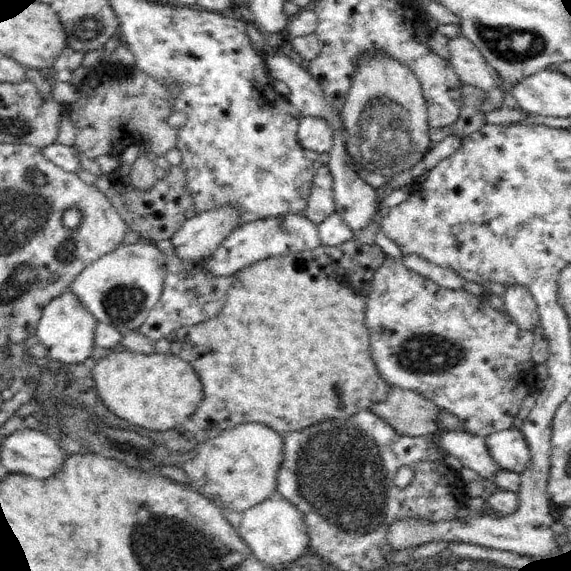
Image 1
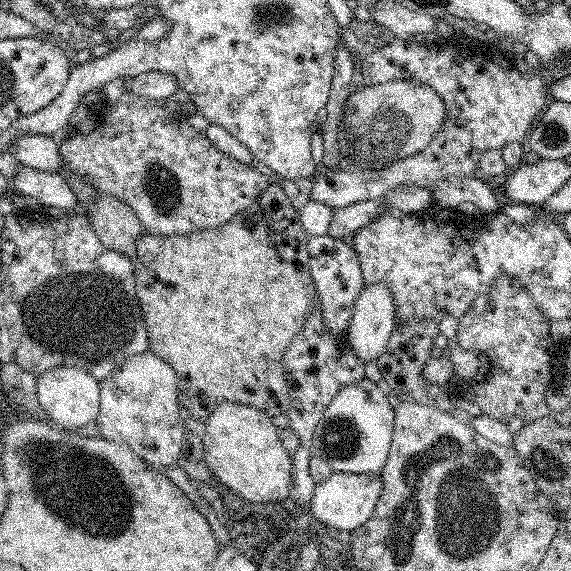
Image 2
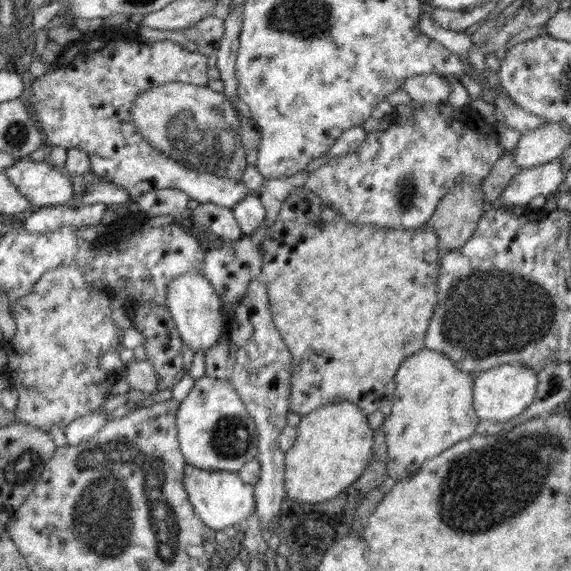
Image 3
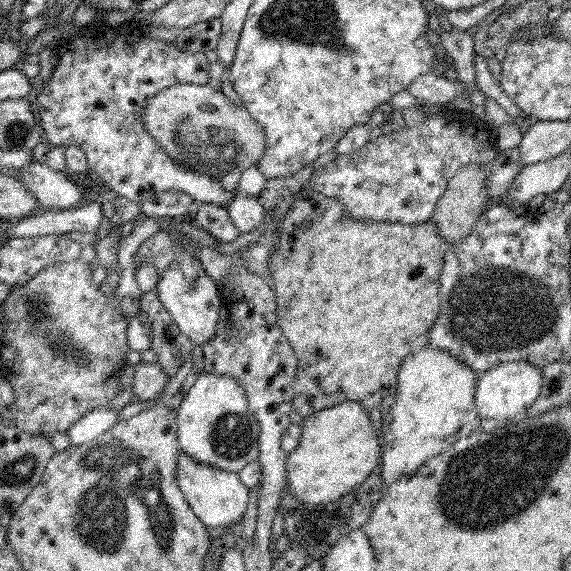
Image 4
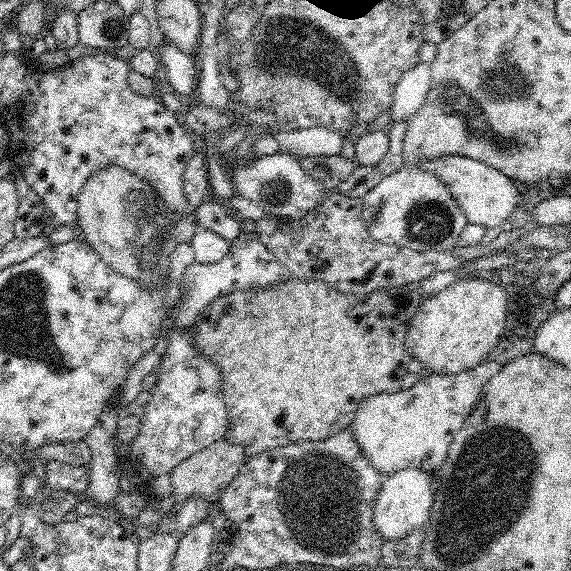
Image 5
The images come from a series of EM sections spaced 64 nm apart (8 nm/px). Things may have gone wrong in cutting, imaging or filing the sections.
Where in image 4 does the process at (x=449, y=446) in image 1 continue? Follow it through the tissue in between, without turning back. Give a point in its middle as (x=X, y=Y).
(x=544, y=178)

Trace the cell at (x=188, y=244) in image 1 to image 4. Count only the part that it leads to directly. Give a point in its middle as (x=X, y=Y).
(x=193, y=299)

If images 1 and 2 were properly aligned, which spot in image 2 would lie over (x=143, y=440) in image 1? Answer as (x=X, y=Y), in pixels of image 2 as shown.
(x=207, y=481)

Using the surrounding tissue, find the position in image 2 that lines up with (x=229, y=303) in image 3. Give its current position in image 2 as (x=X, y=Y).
(x=341, y=303)

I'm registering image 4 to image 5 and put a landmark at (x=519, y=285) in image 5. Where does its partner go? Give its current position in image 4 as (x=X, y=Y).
(x=302, y=519)

